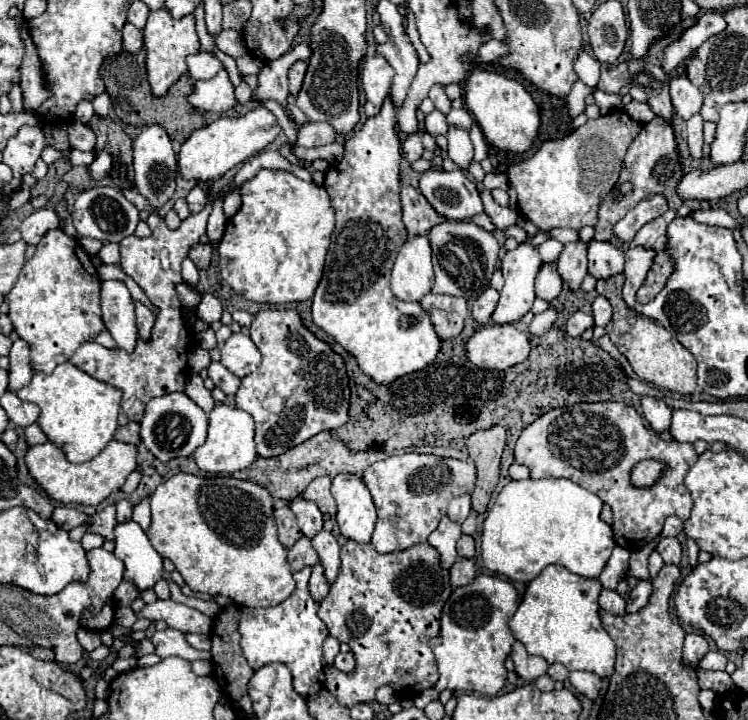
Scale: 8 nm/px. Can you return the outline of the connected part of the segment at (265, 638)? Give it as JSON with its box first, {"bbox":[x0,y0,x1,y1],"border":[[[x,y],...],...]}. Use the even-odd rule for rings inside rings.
{"bbox":[240,566,328,698],"border":[[[306,566],[294,574],[296,590],[278,606],[272,608],[242,608],[240,618],[240,636],[242,652],[248,664],[258,670],[262,666],[280,662],[288,666],[294,678],[294,690],[308,698],[324,688],[324,668],[322,668],[322,642],[328,636],[326,624],[318,618],[318,602],[310,596],[308,580],[312,568]]]}

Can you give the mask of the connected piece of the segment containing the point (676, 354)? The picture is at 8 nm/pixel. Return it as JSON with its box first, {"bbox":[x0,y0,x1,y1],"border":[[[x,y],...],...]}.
{"bbox":[596,274,696,396],"border":[[[616,274],[614,278],[598,280],[598,284],[596,284],[596,292],[600,296],[608,298],[608,302],[614,308],[614,316],[606,326],[606,334],[610,336],[612,344],[626,356],[626,360],[630,362],[630,366],[634,368],[634,372],[638,374],[640,380],[650,382],[658,388],[666,388],[666,390],[684,394],[684,396],[694,394],[694,390],[696,390],[694,356],[676,338],[672,338],[672,334],[662,324],[658,324],[652,318],[646,318],[626,306],[626,302],[622,300],[624,278],[626,278],[624,274]]]}

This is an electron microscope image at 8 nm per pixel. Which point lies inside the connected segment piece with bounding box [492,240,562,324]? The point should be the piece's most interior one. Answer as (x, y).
(519, 266)

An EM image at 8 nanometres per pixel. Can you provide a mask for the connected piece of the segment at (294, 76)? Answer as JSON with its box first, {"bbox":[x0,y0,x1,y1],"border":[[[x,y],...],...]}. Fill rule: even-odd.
{"bbox":[288,62,306,96],"border":[[[296,62],[292,68],[290,68],[290,72],[288,72],[288,82],[290,82],[290,94],[292,96],[296,96],[298,94],[298,90],[302,88],[302,80],[304,80],[304,76],[306,76],[306,62]]]}

